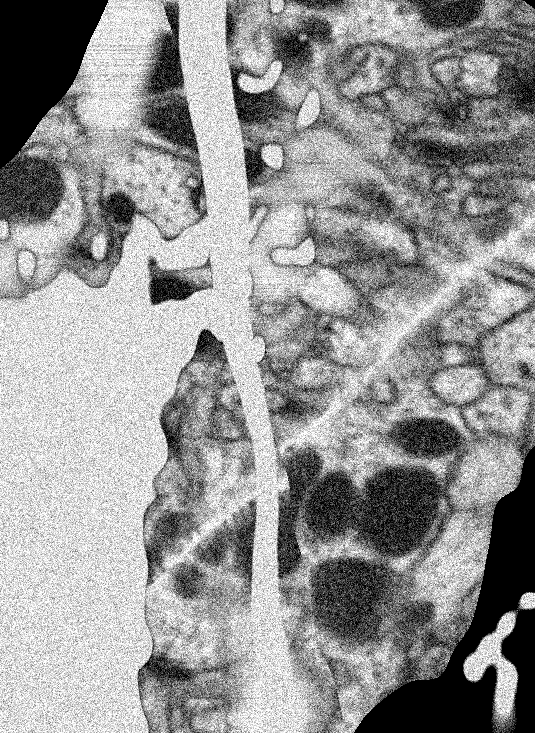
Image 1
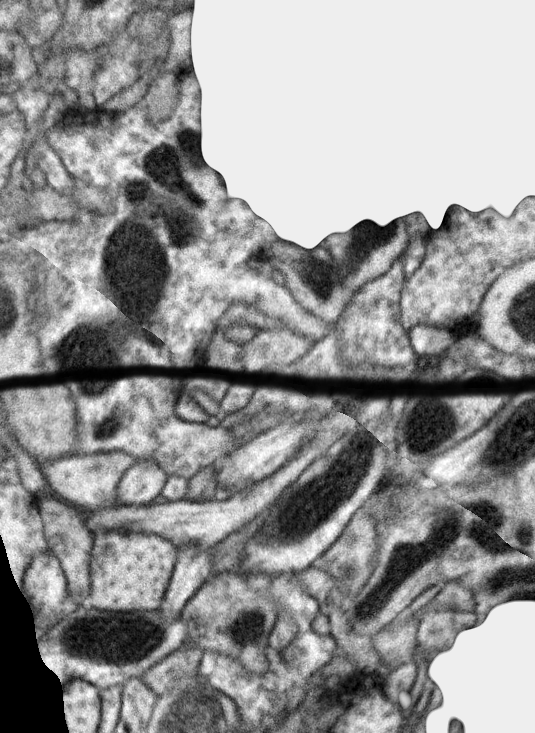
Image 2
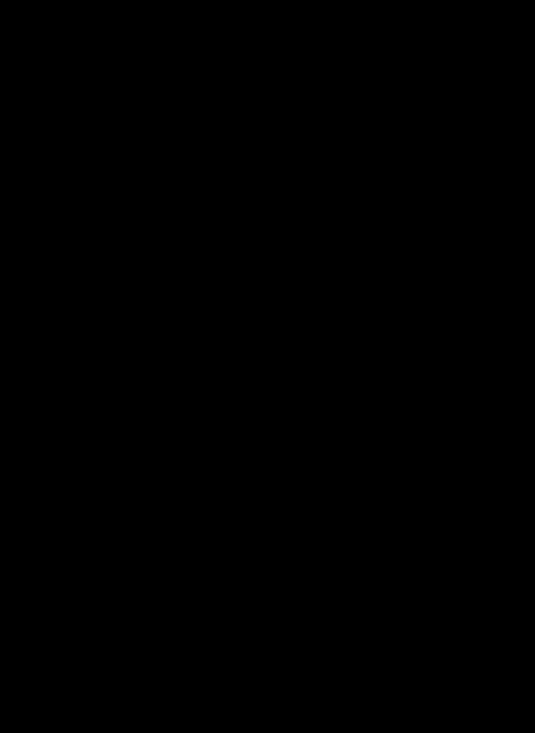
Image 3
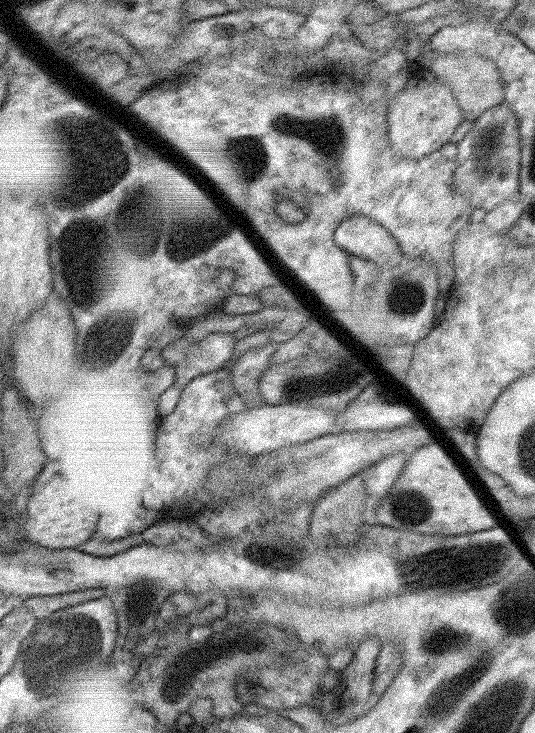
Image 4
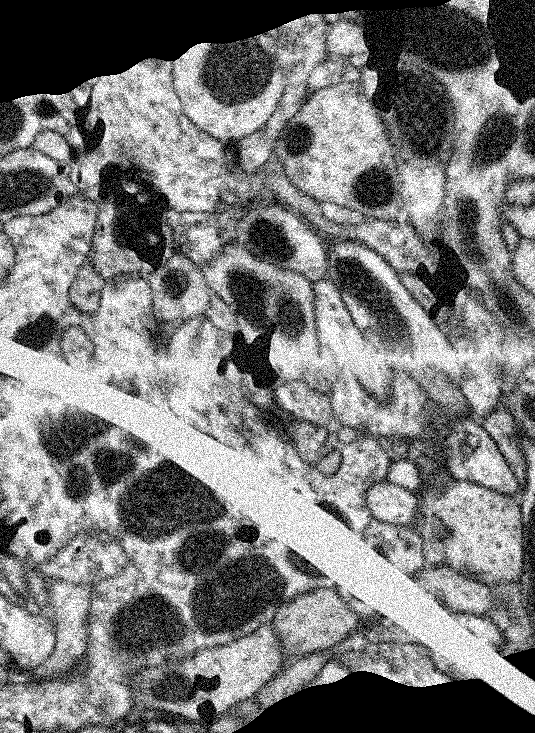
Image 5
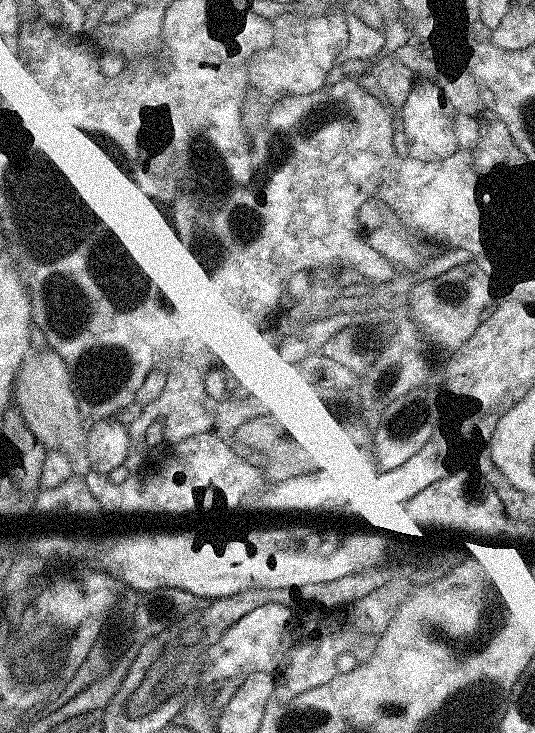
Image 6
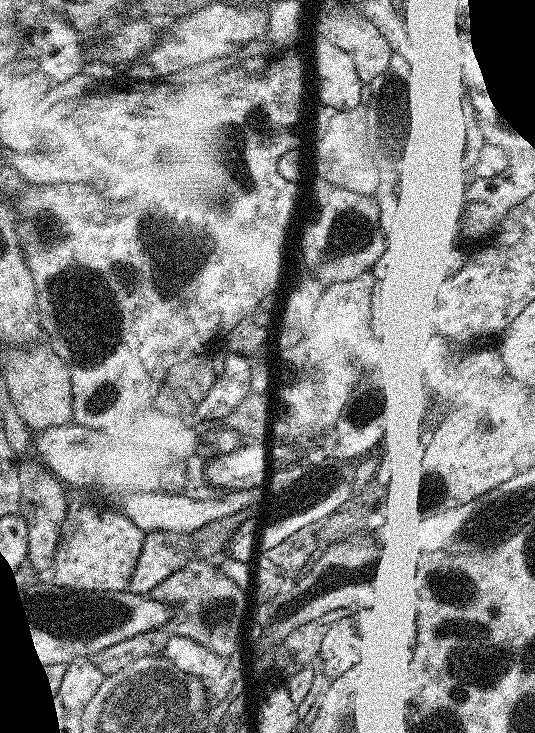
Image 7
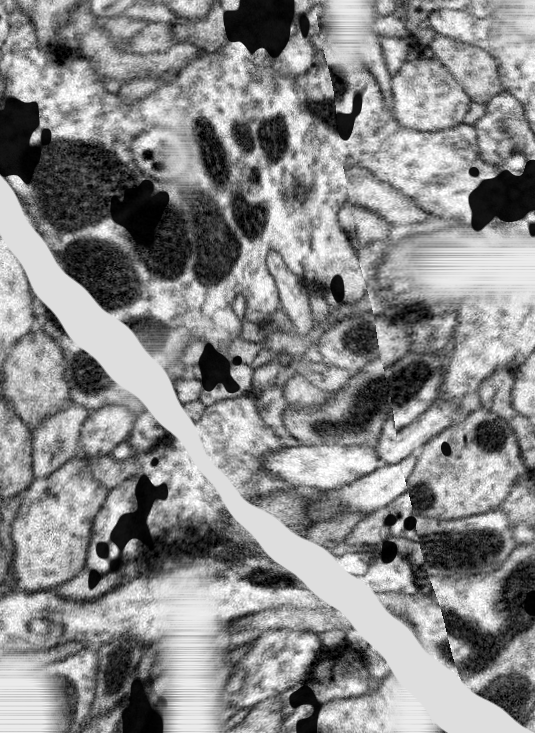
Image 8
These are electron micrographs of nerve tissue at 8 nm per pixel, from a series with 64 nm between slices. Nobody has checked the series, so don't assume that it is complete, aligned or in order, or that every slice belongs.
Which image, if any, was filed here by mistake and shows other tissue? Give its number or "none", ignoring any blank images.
none

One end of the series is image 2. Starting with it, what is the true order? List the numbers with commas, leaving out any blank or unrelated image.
2, 7, 5, 1, 4, 8, 6

